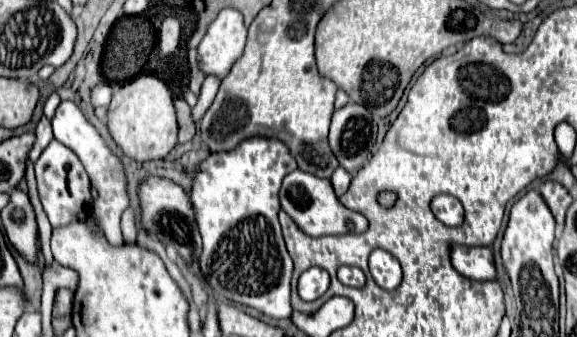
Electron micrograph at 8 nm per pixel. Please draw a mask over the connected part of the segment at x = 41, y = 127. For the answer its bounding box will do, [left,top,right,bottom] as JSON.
[29,114,53,164]

